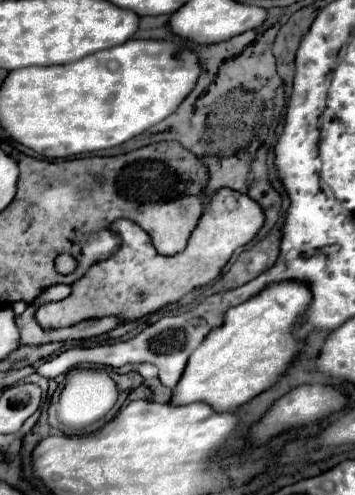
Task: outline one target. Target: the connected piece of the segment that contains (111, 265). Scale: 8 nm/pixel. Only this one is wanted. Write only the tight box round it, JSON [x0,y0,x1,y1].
[34,189,264,329]

